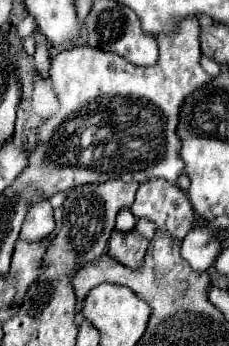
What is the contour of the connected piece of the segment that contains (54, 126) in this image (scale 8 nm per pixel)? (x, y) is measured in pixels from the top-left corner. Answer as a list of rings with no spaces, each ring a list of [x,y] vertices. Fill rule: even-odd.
[[[182,18],[182,24],[178,22],[178,26],[174,26],[174,32],[158,34],[156,38],[160,44],[160,56],[158,62],[150,68],[128,64],[122,56],[114,52],[102,52],[88,44],[74,46],[72,50],[66,50],[52,60],[50,84],[60,102],[60,110],[42,122],[38,130],[36,148],[28,154],[28,166],[26,170],[22,170],[22,174],[38,174],[40,198],[50,198],[60,190],[66,192],[82,184],[100,184],[110,178],[124,180],[124,182],[140,182],[140,184],[148,178],[166,178],[170,182],[176,182],[176,178],[184,168],[178,156],[180,140],[176,136],[180,106],[196,86],[210,82],[208,74],[200,66],[202,52],[200,52],[198,32],[200,28],[196,18]],[[86,130],[90,130],[90,144],[82,148],[82,134]],[[110,142],[118,144],[118,152],[114,152],[118,156],[112,154],[110,160],[104,160],[106,156],[96,156],[98,148],[108,146]]]

